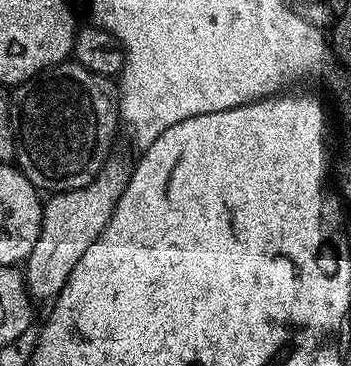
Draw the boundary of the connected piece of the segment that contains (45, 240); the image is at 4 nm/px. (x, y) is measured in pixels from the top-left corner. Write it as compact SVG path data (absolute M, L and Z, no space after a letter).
M108 162L92 183L81 189L61 191L50 196L51 200L43 203L43 224L35 247L25 260L25 282L27 293L32 300L54 300L61 293L73 265L81 261L81 253L97 241L97 237L109 225L113 209L121 197L129 178L128 168L121 164Z

